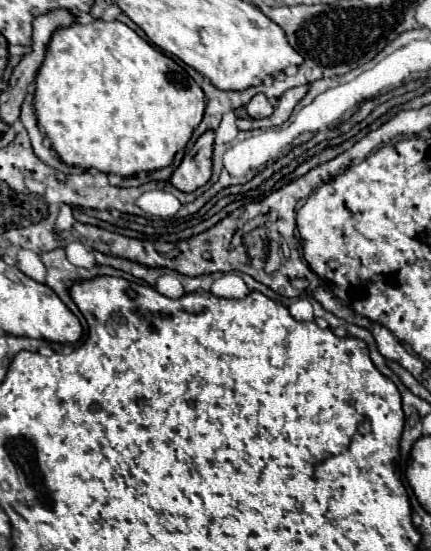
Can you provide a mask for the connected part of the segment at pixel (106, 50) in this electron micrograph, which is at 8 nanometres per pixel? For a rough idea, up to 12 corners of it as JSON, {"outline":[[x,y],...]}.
{"outline":[[126,24],[58,30],[34,110],[68,166],[168,166],[204,116]]}

